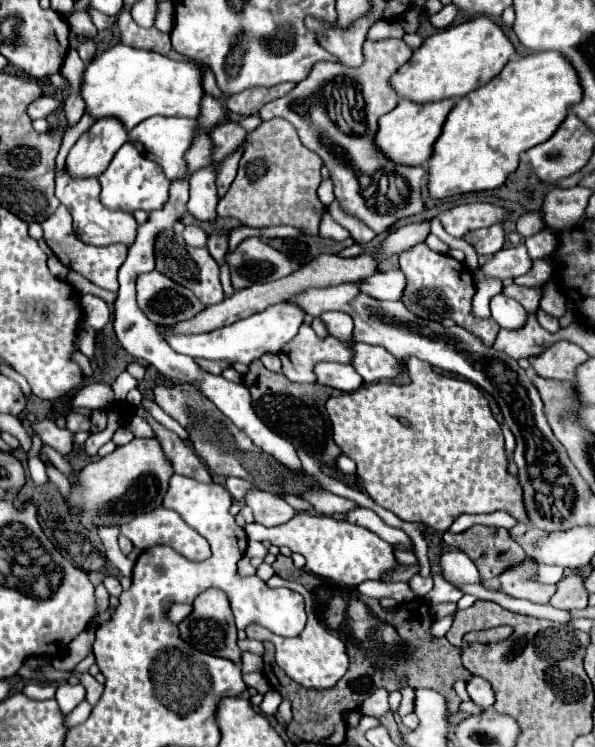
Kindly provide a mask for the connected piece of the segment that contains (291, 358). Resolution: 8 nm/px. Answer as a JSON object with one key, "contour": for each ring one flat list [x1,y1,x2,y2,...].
{"contour":[[303,323,297,337,285,345,279,353,281,357,281,373,295,383,313,383,315,373,313,367,321,361,337,361,351,363,353,349,349,343,333,337,317,337,309,323]]}

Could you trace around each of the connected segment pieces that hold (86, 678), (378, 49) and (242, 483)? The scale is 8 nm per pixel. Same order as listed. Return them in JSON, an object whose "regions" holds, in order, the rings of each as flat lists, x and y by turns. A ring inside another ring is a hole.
{"regions":[[[79,673,79,675,75,675,83,685,85,685,85,689,87,689,87,701,91,703,91,705,95,705,99,699,101,699,101,693,103,693,103,685,101,683,97,683,89,673]],[[403,39,365,41,365,61,361,67,351,69,341,63,317,63,311,75,297,83,293,91,259,109,263,121,283,117,297,129,301,143,315,151,327,165,335,183,335,199,343,211,365,221,375,233,385,233,395,221,419,215,425,209,421,185,427,177,427,167,393,165,393,161,387,161,387,157,375,149,377,121,399,101,395,89,391,89,391,75,405,65,411,55,413,49,409,49],[325,137,333,143,331,147,325,145]],[[227,477,225,479,225,489,231,493,231,497,235,501,243,501,243,493,247,493,247,489,255,489,249,481,239,479,239,477]]]}

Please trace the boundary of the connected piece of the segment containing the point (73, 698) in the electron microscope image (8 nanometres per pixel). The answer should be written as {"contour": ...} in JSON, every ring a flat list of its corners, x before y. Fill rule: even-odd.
{"contour":[[64,681,59,683,55,699,59,701,61,711,63,711,63,713,69,713,69,711,73,711,73,709,79,705,81,700,85,699,85,695,86,691,81,683,79,683,79,685,71,685]]}

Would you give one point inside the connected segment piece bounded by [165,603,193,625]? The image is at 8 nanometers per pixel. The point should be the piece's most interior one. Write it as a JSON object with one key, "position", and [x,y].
{"position":[177,612]}

